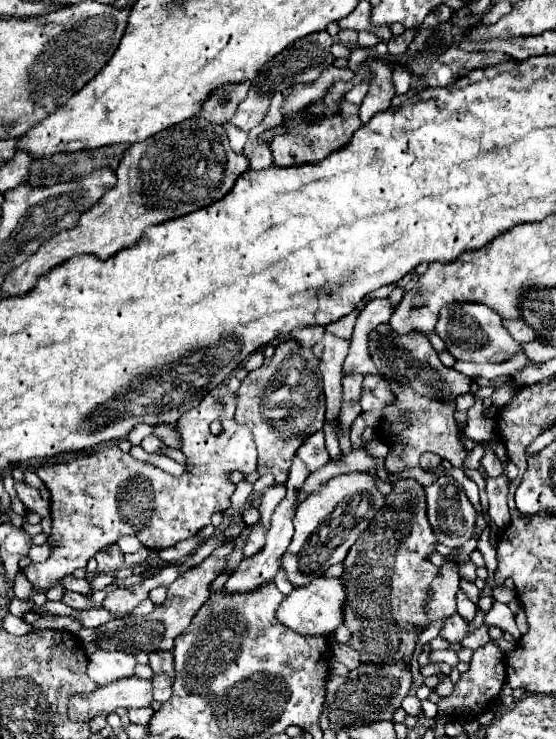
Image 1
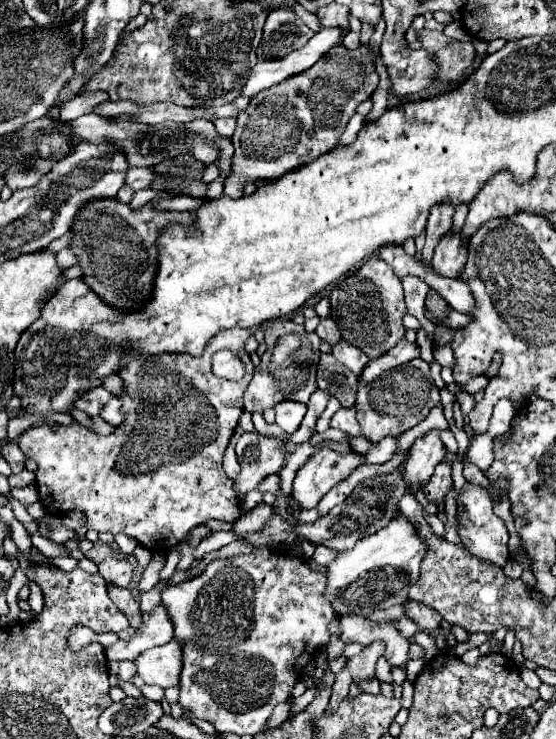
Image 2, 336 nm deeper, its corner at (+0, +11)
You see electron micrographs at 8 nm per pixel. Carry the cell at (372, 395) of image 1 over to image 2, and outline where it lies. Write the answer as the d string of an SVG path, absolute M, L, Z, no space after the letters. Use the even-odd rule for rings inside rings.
M340 341L338 345L332 345L332 355L334 355L340 363L344 363L352 373L356 373L356 375L360 375L362 369L366 367L366 363L368 363L366 353L360 351L358 347L346 343L346 341Z

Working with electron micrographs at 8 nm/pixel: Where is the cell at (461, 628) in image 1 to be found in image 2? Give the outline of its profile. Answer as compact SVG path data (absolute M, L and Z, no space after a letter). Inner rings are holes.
M410 599L404 601L404 613L406 613L406 617L410 617L414 621L414 625L418 629L424 629L424 631L436 629L440 625L440 621L442 621L442 617L434 609L430 609L430 607L422 605L422 603L410 601Z

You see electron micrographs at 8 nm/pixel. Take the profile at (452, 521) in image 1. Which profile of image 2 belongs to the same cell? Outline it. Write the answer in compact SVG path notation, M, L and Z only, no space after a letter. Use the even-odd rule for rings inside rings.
M442 461L442 463L436 467L434 475L430 477L430 481L422 487L426 499L428 499L428 501L434 501L434 503L438 505L438 511L444 511L442 499L444 499L444 495L452 489L452 475L450 475L450 473L452 473L452 465L450 465L448 461Z

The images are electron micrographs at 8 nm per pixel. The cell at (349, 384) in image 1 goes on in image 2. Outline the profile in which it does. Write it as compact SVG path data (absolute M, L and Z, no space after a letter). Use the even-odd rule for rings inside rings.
M328 317L328 319L320 319L320 325L316 327L316 335L318 335L322 341L330 343L330 345L336 345L336 343L340 341L338 327L336 327L336 323L334 323L330 317Z

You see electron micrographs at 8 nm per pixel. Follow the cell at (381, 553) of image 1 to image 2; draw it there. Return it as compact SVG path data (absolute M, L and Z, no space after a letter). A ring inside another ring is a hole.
M430 429L414 441L404 463L404 479L410 483L412 493L420 489L420 481L428 481L440 461L446 459L446 447L440 441L440 429Z

